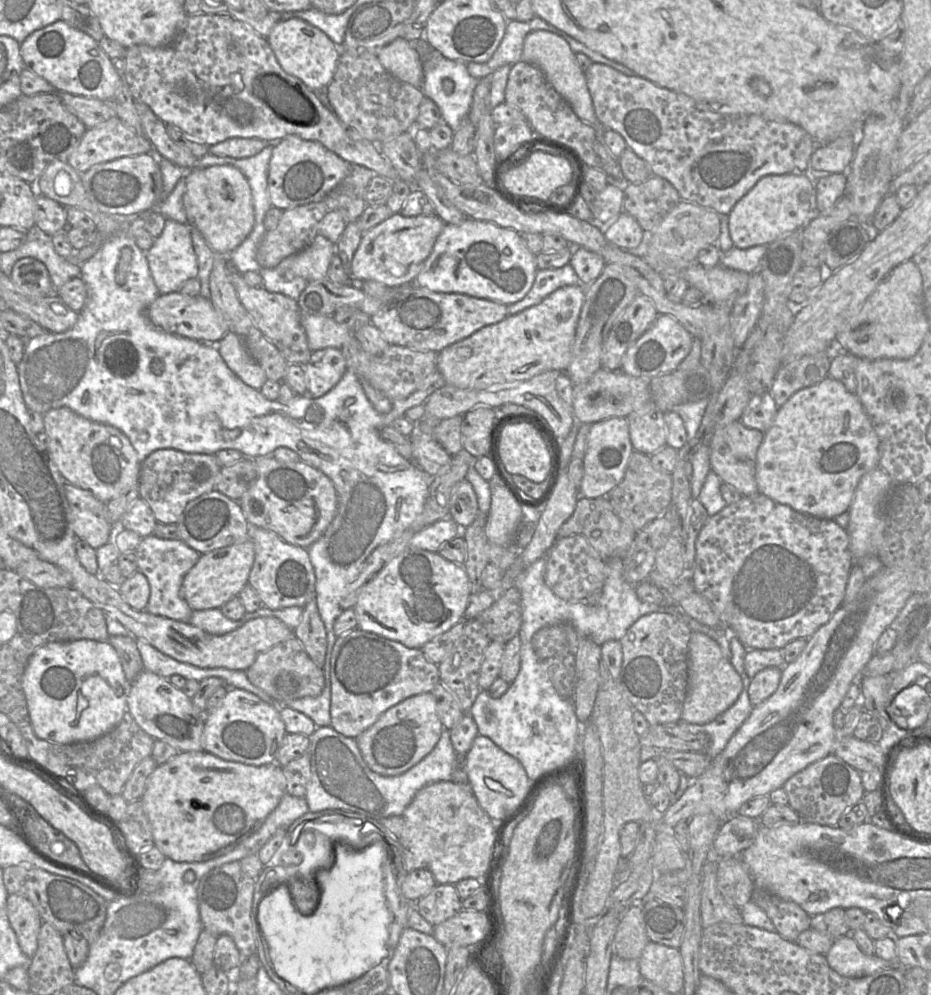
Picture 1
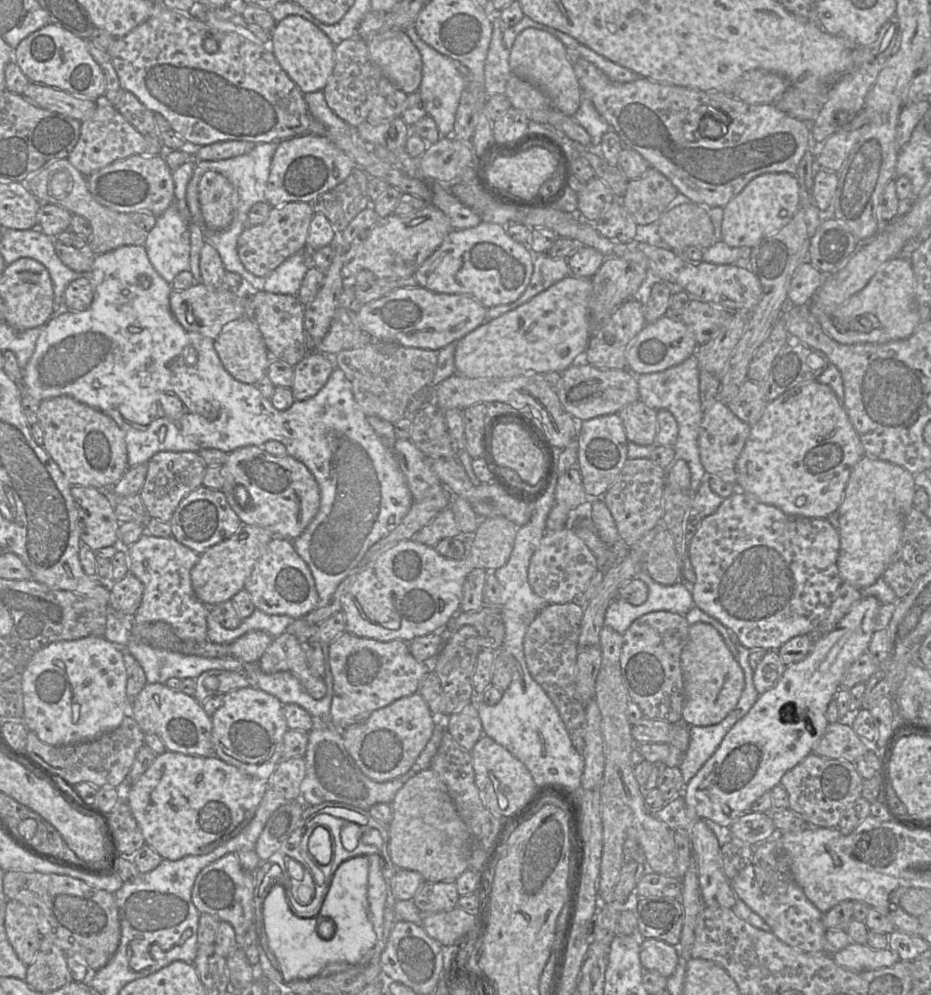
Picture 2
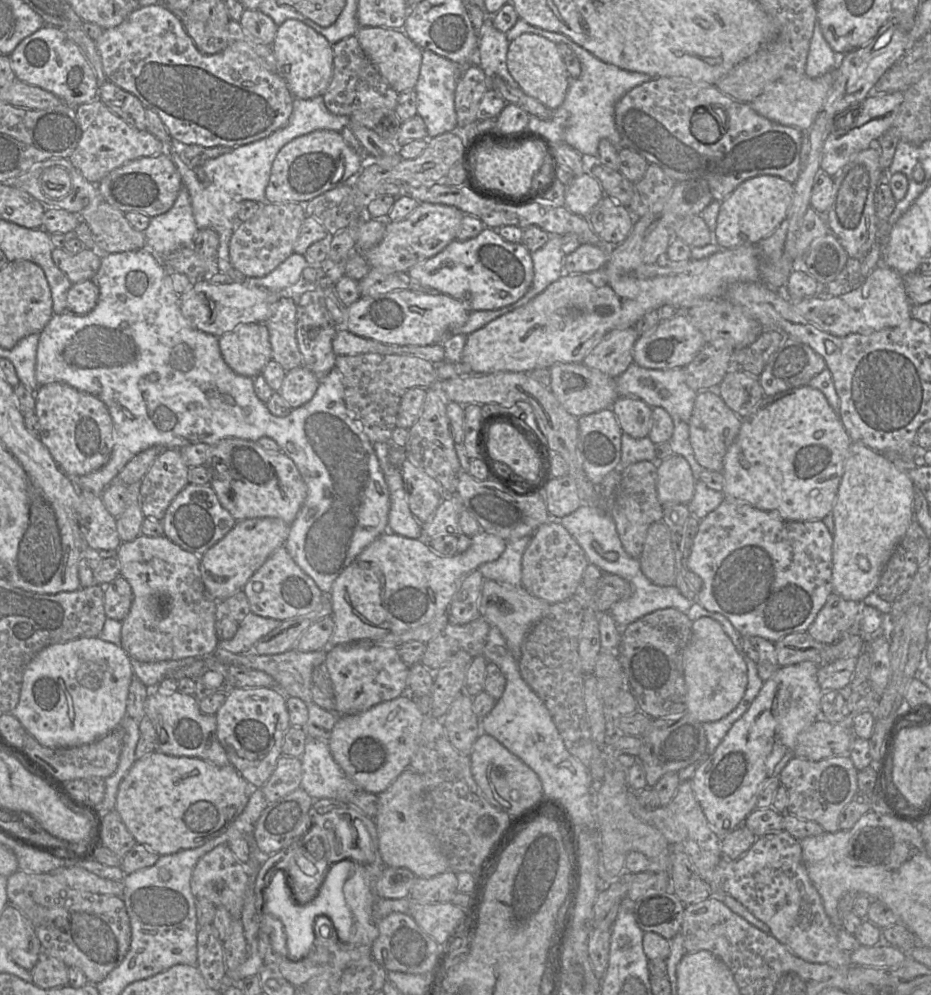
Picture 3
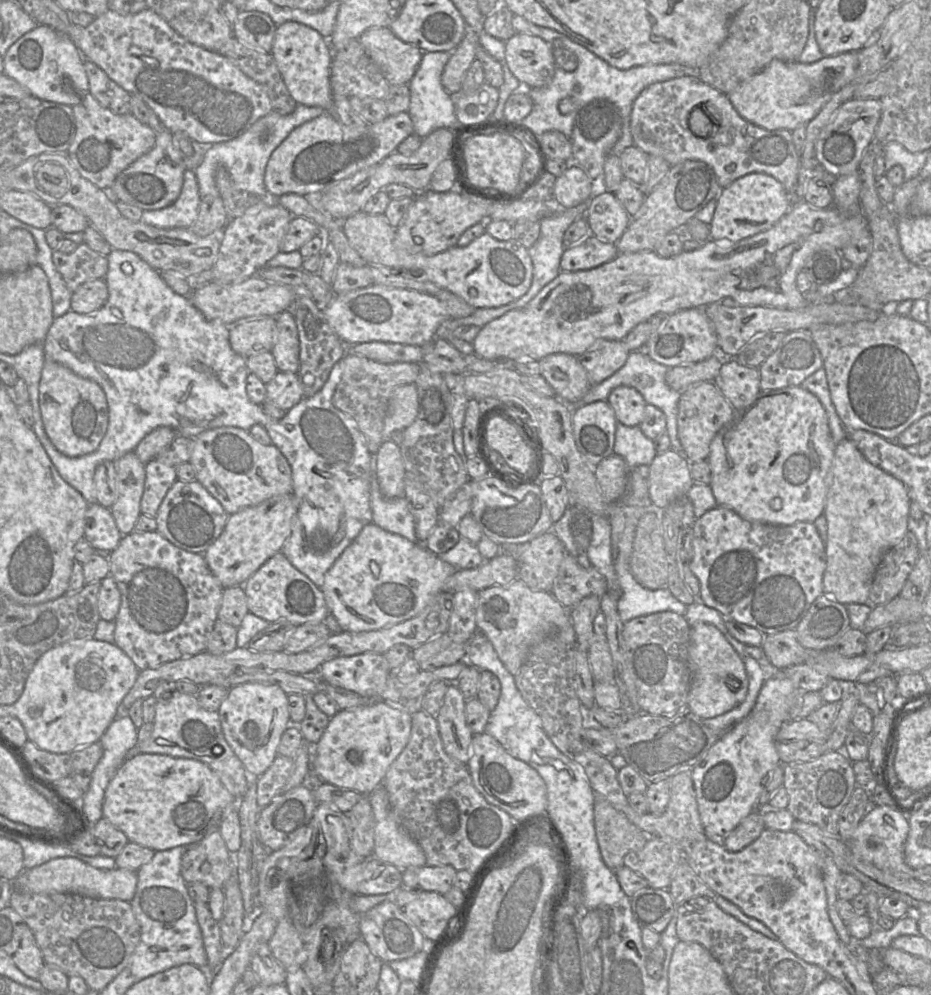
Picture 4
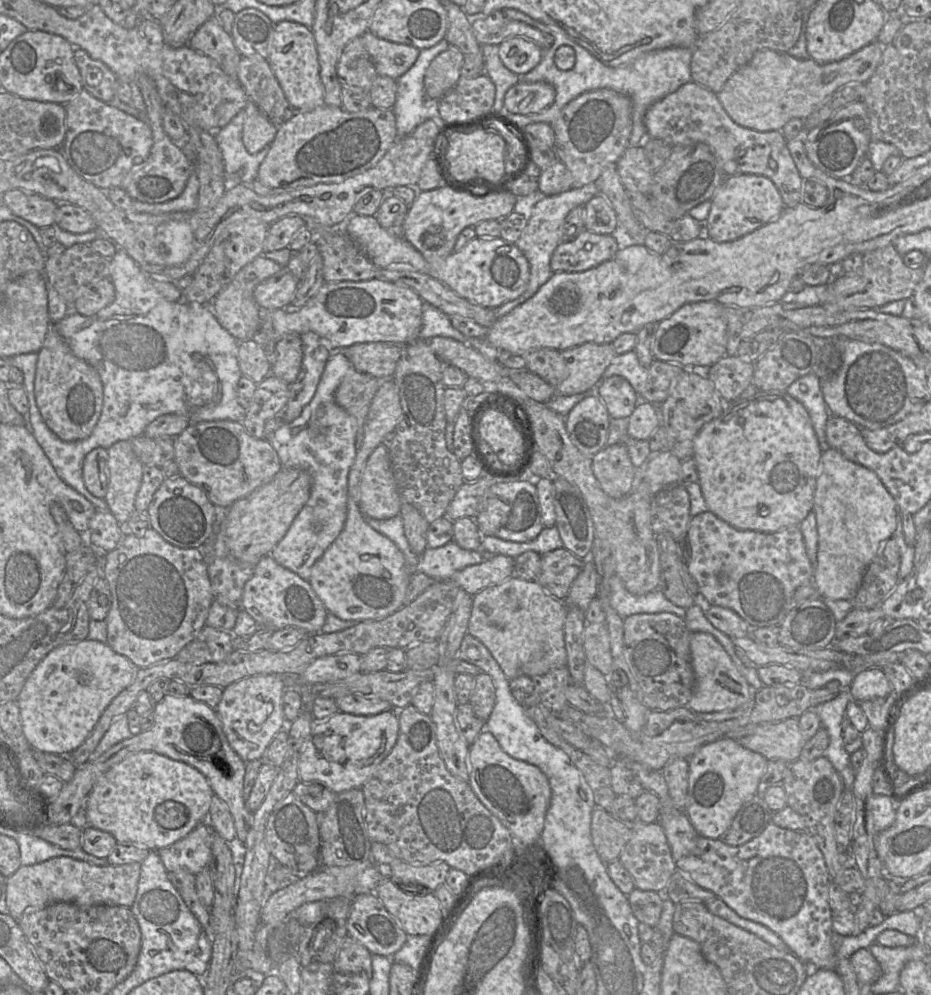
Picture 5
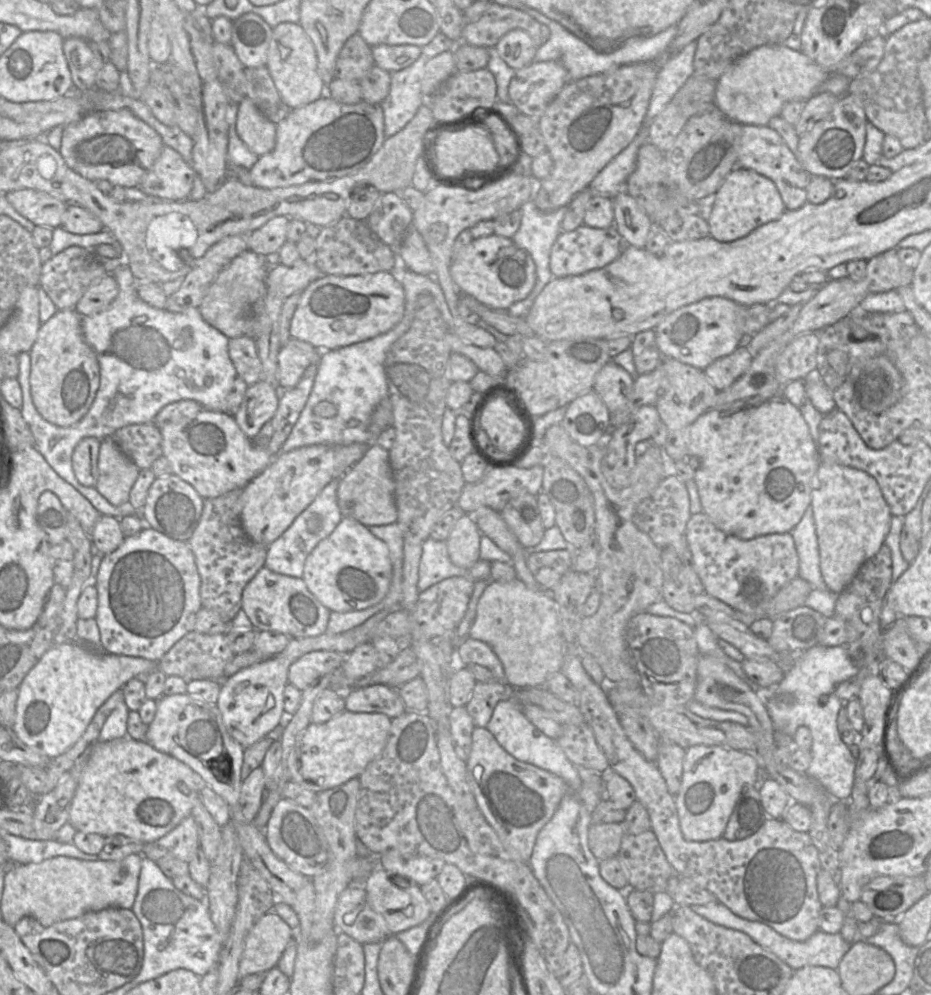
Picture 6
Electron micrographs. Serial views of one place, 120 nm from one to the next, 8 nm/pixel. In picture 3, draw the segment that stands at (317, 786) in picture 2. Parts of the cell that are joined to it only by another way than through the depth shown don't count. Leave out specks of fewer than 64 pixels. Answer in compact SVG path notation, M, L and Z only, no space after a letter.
M308 739L301 756L301 764L300 787L314 800L347 801L354 792L361 790L334 760L327 741Z

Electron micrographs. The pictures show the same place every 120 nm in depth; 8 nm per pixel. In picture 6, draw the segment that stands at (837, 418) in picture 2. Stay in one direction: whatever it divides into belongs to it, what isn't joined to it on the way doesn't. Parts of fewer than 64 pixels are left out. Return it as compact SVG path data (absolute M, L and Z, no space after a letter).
M781 394L751 397L713 407L690 426L688 455L699 459L695 482L705 513L716 528L741 540L790 533L811 503L811 489L820 460L800 410Z

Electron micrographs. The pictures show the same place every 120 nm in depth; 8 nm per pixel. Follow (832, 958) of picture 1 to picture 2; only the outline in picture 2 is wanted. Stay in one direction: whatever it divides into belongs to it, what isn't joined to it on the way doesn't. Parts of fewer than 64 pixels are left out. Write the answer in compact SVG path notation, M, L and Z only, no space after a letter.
M855 942L833 954L832 958L838 966L853 972L890 967L900 960L898 954L890 948L876 950L867 944Z

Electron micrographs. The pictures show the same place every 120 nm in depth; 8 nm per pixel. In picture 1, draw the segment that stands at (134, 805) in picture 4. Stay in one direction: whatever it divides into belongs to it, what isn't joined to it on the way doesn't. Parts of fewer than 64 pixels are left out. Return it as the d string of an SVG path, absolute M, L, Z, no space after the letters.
M206 751L179 752L167 762L157 765L156 769L149 776L146 789L141 797L144 811L152 828L154 845L164 854L176 862L203 862L217 858L232 851L240 842L256 832L267 816L279 804L282 796L286 793L286 779L282 766L277 763L270 763L261 766L248 765L235 761L224 760Z

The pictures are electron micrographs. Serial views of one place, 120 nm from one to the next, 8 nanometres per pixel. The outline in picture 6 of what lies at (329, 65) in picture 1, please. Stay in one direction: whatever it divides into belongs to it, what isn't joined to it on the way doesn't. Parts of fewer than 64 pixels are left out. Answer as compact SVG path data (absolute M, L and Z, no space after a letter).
M299 22L281 23L272 29L266 67L283 102L291 109L314 102L326 93L313 43Z

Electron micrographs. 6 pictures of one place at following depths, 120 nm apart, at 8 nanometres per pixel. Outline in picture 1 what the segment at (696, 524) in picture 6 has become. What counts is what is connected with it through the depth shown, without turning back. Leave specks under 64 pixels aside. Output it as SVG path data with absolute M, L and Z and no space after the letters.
M754 493L709 516L696 539L691 582L695 591L709 602L721 625L747 649L783 649L794 639L809 638L830 620L843 603L853 565L847 531L833 519L804 514Z

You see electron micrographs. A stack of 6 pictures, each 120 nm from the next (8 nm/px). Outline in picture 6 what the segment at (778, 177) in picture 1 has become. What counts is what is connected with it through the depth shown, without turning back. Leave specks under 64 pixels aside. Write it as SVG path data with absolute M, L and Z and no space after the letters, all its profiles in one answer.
M737 167L728 174L708 201L705 220L709 226L709 236L719 242L732 242L778 219L785 210L773 181L753 170Z

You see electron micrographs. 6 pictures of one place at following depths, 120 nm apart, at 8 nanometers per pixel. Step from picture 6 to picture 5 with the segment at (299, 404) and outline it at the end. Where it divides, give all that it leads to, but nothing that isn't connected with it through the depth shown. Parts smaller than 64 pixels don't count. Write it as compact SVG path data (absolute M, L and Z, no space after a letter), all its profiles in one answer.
M317 333L301 334L303 359L296 380L289 385L289 399L280 416L283 423L296 419L303 408L312 400L325 365L332 354L327 341Z

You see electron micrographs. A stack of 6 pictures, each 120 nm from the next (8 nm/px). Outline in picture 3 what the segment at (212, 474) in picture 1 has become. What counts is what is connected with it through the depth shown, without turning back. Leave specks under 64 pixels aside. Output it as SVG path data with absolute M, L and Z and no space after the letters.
M164 449L157 456L140 481L140 508L146 518L164 518L172 500L189 484L189 469L178 449Z

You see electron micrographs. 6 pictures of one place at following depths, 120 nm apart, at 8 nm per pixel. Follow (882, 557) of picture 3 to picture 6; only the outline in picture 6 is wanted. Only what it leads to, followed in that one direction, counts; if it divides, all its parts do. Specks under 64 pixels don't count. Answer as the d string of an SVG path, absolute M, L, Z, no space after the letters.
M821 461L813 479L810 507L818 543L820 572L827 589L839 594L884 543L892 514L872 476L856 468Z

